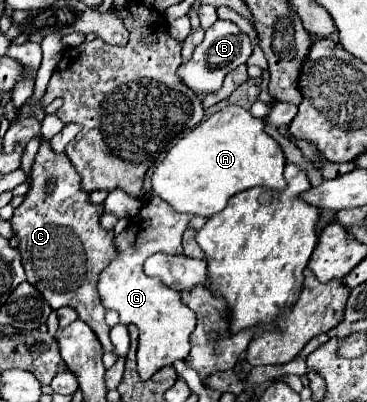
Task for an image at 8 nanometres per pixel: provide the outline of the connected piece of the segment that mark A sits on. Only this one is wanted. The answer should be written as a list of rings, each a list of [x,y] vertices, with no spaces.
[[[228,105],[220,109],[218,113],[210,115],[206,121],[198,123],[194,129],[185,133],[166,153],[164,161],[154,169],[152,173],[152,189],[158,197],[162,197],[166,203],[174,207],[178,213],[192,213],[202,217],[212,217],[214,213],[222,211],[228,203],[228,199],[240,191],[252,189],[252,187],[264,187],[272,191],[284,191],[284,165],[286,157],[282,147],[274,137],[266,133],[264,119],[252,117],[248,109]]]

